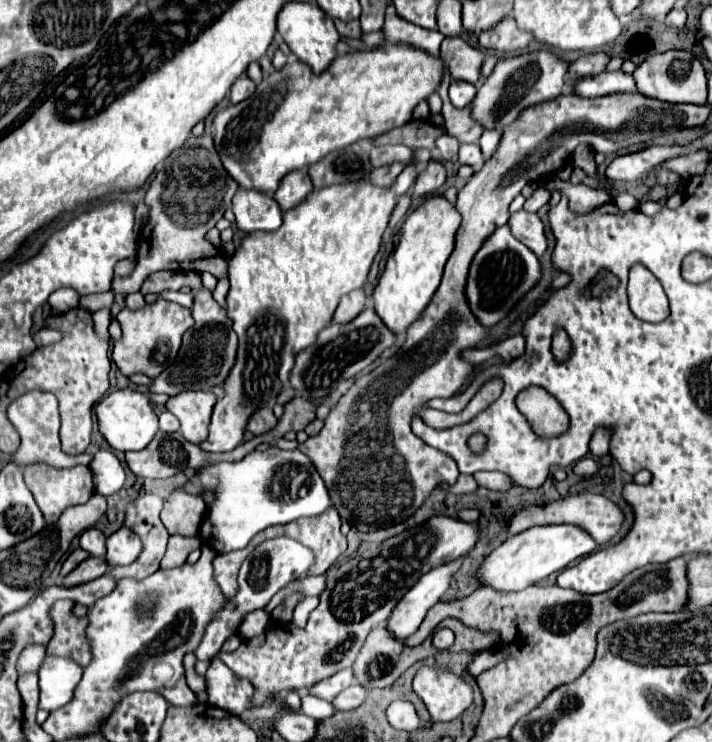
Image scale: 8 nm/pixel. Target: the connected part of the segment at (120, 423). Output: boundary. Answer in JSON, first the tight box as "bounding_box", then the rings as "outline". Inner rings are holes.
{"bounding_box":[95,388,159,452],"outline":[[[133,388],[113,390],[109,396],[105,396],[97,404],[95,414],[97,414],[97,420],[99,420],[99,432],[103,434],[103,438],[111,444],[111,448],[121,450],[121,452],[143,450],[159,430],[157,414],[153,410],[149,392],[139,392],[139,390],[133,390]]]}

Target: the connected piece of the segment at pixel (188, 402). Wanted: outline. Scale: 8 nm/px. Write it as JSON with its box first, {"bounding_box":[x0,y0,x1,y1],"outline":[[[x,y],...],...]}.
{"bounding_box":[167,390,215,444],"outline":[[[185,390],[167,400],[167,410],[181,422],[181,436],[191,444],[201,444],[207,438],[215,396],[209,390]]]}

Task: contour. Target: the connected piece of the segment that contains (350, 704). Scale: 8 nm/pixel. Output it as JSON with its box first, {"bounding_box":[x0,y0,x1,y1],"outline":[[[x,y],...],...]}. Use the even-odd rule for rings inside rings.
{"bounding_box":[333,684,369,710],"outline":[[[353,684],[351,688],[343,690],[343,692],[333,700],[333,704],[335,704],[337,710],[351,710],[351,708],[361,706],[367,696],[369,696],[369,690],[367,690],[365,686]]]}

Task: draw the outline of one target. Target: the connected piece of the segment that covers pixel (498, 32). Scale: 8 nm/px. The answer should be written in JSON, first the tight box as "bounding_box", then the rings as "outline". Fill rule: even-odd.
{"bounding_box":[479,18,531,52],"outline":[[[513,18],[505,20],[503,24],[499,24],[499,28],[493,28],[491,32],[483,32],[479,36],[481,48],[497,50],[497,52],[527,50],[529,42],[531,42],[531,36],[527,36],[527,32],[519,32],[519,28],[517,28]]]}

